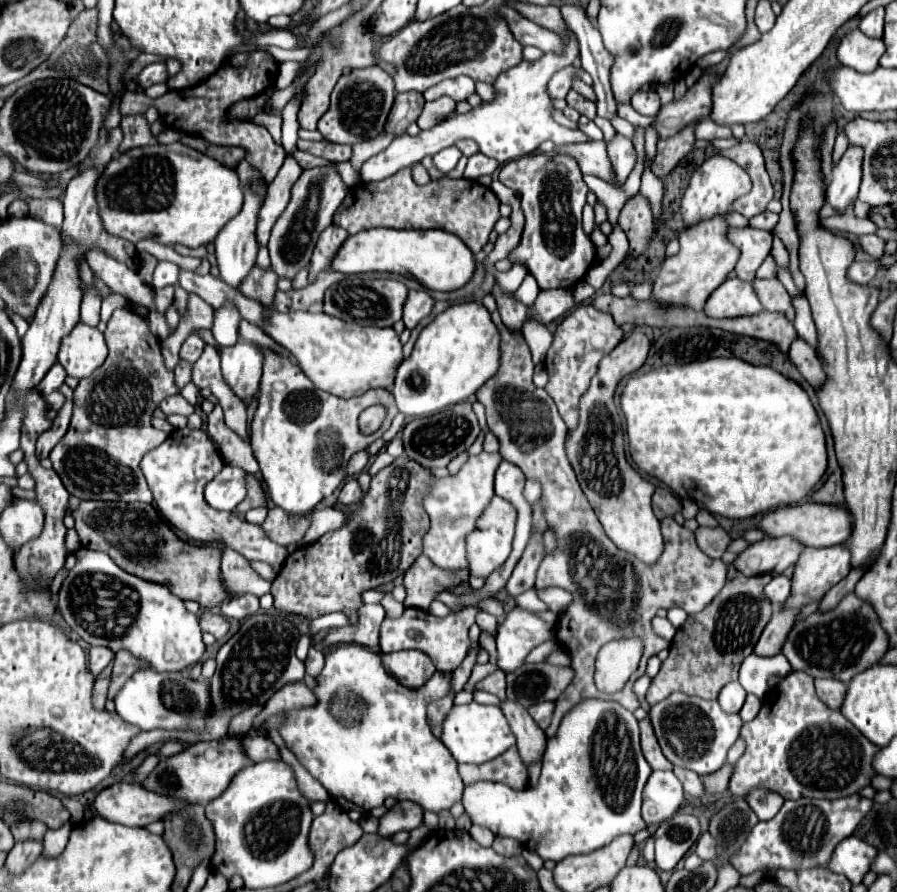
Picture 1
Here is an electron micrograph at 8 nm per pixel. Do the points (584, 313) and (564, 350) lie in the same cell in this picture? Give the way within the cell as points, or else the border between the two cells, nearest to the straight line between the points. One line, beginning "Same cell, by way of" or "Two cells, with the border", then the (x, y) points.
Same cell, by way of (582, 334)

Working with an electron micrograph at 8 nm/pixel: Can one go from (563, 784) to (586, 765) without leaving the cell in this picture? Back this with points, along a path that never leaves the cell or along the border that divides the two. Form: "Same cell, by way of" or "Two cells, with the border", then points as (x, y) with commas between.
Same cell, by way of (558, 774)

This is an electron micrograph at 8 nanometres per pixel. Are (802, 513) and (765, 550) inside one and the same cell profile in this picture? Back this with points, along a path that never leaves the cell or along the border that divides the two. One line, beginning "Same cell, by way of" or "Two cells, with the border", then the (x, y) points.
Two cells, with the border (768, 536), (773, 538), (778, 538), (781, 536), (792, 536), (794, 539), (797, 539), (799, 542), (801, 542), (801, 544), (804, 544), (804, 547)

